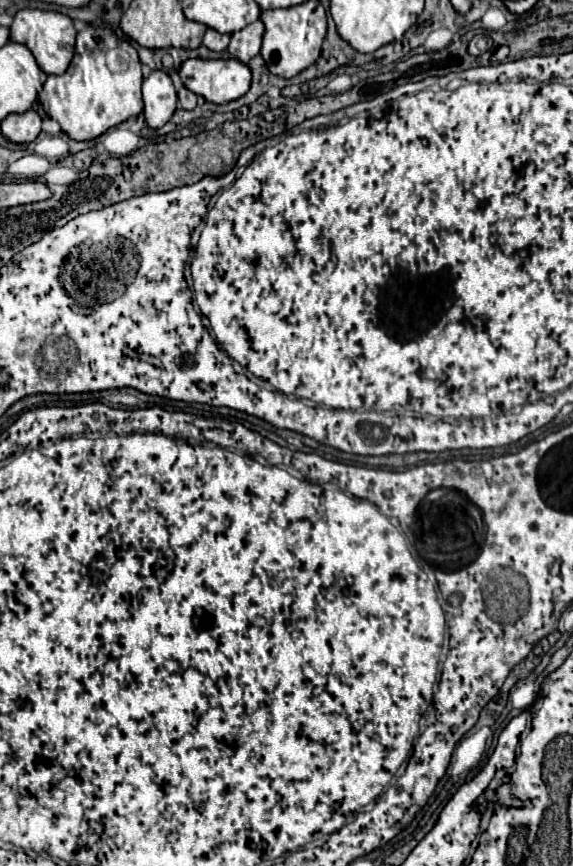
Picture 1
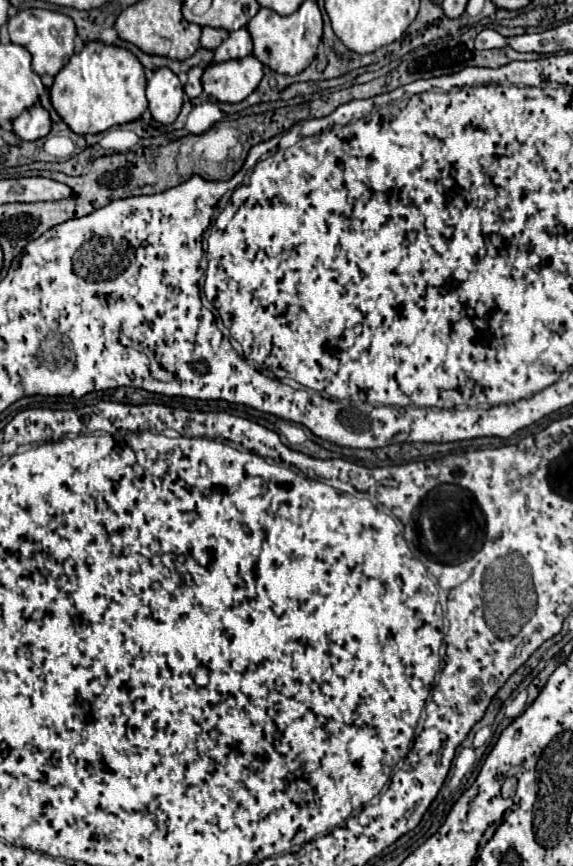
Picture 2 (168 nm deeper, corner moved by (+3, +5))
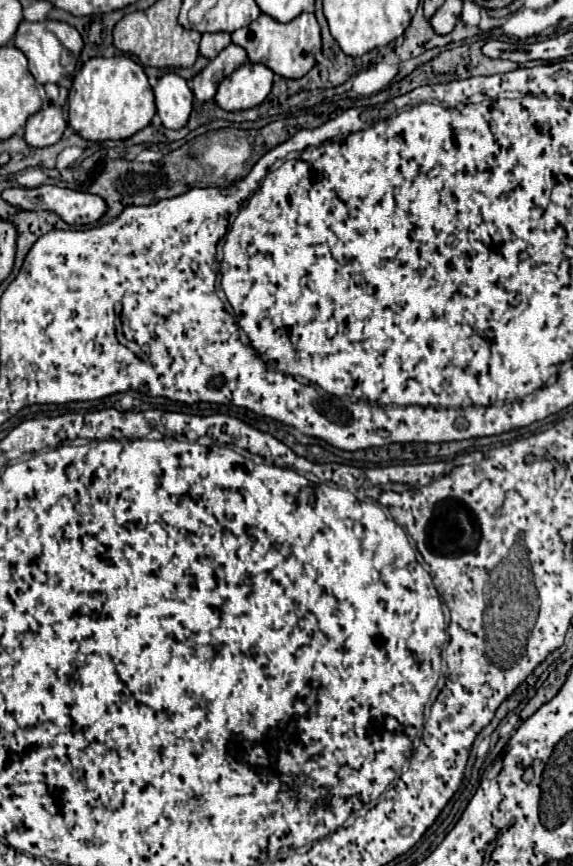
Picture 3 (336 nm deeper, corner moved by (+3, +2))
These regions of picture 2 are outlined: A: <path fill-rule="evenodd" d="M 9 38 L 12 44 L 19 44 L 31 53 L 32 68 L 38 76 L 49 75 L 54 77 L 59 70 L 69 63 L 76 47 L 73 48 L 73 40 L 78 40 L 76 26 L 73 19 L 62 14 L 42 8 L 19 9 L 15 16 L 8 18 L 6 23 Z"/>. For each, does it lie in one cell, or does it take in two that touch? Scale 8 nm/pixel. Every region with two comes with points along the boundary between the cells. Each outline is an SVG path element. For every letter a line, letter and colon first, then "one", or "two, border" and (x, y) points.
A: one

